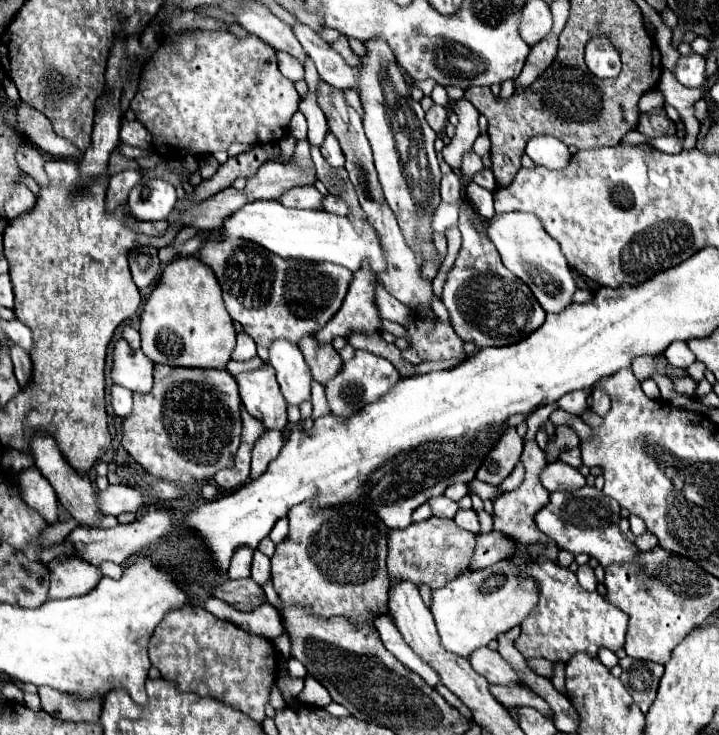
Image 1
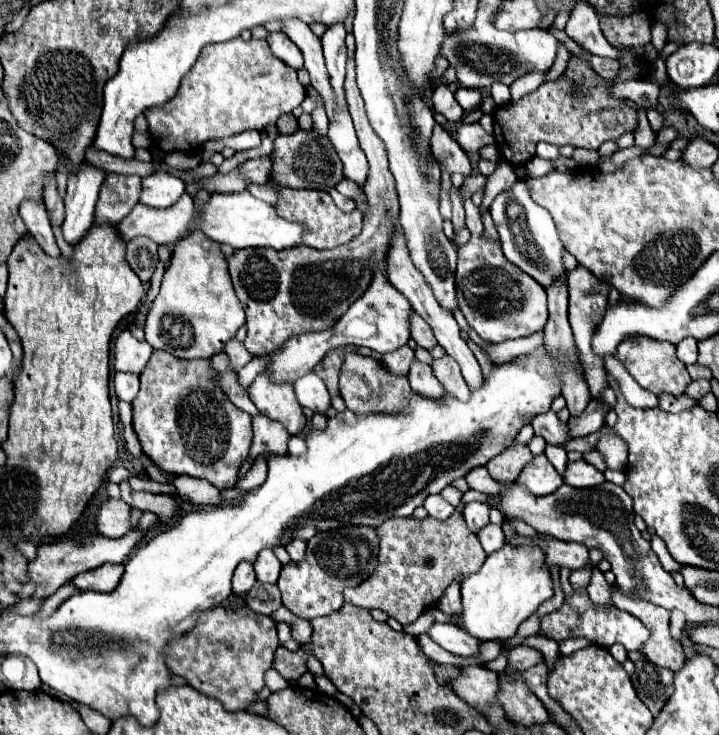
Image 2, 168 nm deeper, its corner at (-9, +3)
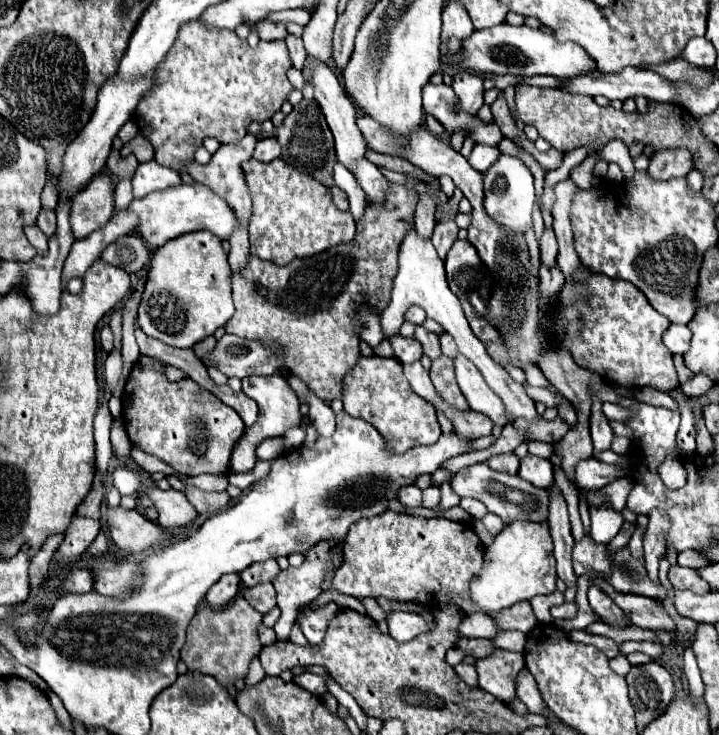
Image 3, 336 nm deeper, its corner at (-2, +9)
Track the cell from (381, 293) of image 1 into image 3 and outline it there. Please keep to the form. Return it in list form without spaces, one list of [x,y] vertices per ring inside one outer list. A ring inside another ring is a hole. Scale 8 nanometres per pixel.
[[[416,326],[414,336],[420,340],[420,344],[422,344],[422,348],[424,348],[424,354],[426,354],[430,360],[434,360],[434,358],[438,358],[438,356],[442,354],[442,352],[440,352],[438,334],[428,332],[428,330],[424,330],[422,326]]]

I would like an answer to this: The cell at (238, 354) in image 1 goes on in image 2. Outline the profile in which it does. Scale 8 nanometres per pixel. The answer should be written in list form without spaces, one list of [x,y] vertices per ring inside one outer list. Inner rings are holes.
[[[233,338],[233,340],[227,342],[225,352],[227,352],[227,356],[231,358],[231,364],[233,364],[235,370],[239,370],[241,366],[245,366],[245,364],[251,362],[251,358],[253,358],[253,354],[251,354],[251,352],[245,348],[245,344],[239,342],[237,338]]]

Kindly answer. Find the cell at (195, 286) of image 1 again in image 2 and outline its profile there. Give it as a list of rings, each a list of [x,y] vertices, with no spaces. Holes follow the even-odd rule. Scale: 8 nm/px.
[[[193,230],[189,238],[183,238],[179,244],[175,244],[171,262],[163,274],[161,290],[157,298],[153,300],[147,320],[145,320],[145,340],[155,348],[173,354],[181,360],[195,360],[195,358],[213,358],[215,354],[223,352],[225,344],[235,338],[237,330],[245,324],[245,312],[241,308],[241,302],[235,296],[235,290],[231,286],[227,260],[223,252],[219,250],[219,244],[209,240],[201,230]]]

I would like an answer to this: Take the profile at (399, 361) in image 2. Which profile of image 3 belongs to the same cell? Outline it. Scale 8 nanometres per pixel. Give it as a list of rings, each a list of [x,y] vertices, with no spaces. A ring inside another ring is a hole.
[[[394,336],[392,340],[392,348],[396,352],[396,358],[402,362],[402,364],[410,364],[410,362],[416,362],[420,360],[422,356],[422,346],[420,342],[410,336],[410,338],[404,338],[404,336]]]

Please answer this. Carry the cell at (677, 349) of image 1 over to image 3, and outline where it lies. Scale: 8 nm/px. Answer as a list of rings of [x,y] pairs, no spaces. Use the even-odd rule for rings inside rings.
[[[670,324],[668,330],[662,336],[666,348],[672,354],[684,354],[688,350],[688,346],[690,346],[690,338],[692,338],[690,328],[682,326],[682,324]]]

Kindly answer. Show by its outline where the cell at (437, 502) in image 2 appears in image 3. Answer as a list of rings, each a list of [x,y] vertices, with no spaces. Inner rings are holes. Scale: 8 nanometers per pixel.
[[[406,486],[398,490],[398,502],[408,508],[418,508],[422,502],[422,490],[416,486]]]

